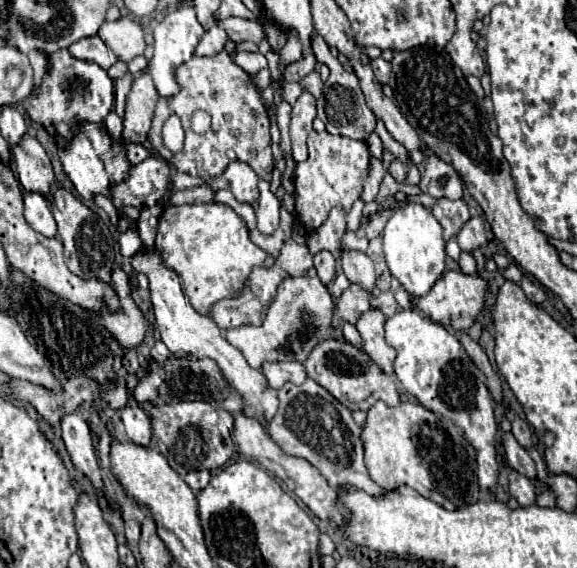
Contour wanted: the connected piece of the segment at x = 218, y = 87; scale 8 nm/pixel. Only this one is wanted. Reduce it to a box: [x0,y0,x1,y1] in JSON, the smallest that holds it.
[149,49,273,181]

